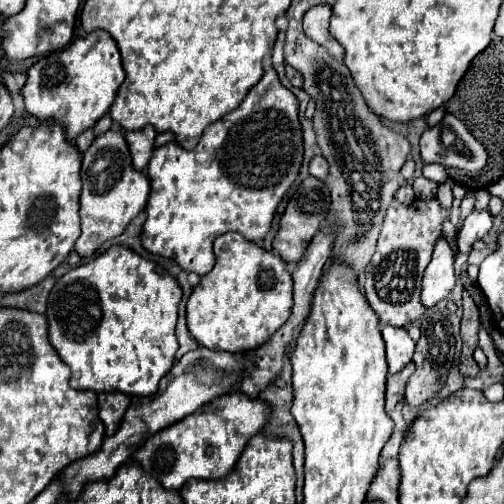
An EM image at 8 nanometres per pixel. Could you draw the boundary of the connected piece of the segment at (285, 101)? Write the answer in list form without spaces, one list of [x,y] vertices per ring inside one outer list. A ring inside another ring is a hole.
[[[266,67],[260,83],[248,91],[244,103],[212,123],[192,150],[185,150],[178,143],[166,143],[154,149],[148,163],[150,197],[146,203],[146,221],[142,227],[142,245],[146,251],[174,259],[184,271],[194,271],[200,277],[214,267],[212,243],[216,237],[236,231],[250,241],[262,241],[270,231],[272,217],[284,193],[294,183],[300,163],[302,163],[302,131],[298,121],[298,101],[296,97],[278,81],[276,71]]]

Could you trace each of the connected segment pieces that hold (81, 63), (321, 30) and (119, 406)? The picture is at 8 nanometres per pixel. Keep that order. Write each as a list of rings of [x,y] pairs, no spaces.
[[[92,31],[90,35],[72,41],[68,47],[42,57],[28,69],[28,79],[22,89],[24,109],[40,121],[58,121],[66,139],[74,141],[108,113],[124,77],[120,51],[114,39],[106,31]]]
[[[316,5],[312,9],[308,9],[308,13],[304,15],[304,31],[310,39],[314,39],[316,43],[320,43],[322,47],[328,49],[328,53],[332,57],[336,57],[338,61],[344,59],[344,49],[342,45],[328,33],[328,21],[330,21],[330,7],[328,5]]]
[[[118,391],[110,393],[98,393],[98,417],[104,423],[104,433],[112,435],[116,427],[120,425],[120,419],[124,417],[124,411],[128,409],[130,397]]]

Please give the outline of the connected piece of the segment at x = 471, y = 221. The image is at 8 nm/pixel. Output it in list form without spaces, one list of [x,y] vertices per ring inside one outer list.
[[[472,211],[462,229],[458,231],[458,251],[460,253],[470,253],[474,241],[482,239],[492,227],[492,217],[488,211]]]

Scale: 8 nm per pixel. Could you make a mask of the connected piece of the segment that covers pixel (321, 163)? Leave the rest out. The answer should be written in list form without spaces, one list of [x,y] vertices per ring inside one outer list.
[[[316,155],[316,157],[312,157],[308,171],[316,179],[326,179],[326,175],[328,175],[328,163],[322,159],[322,155]]]

